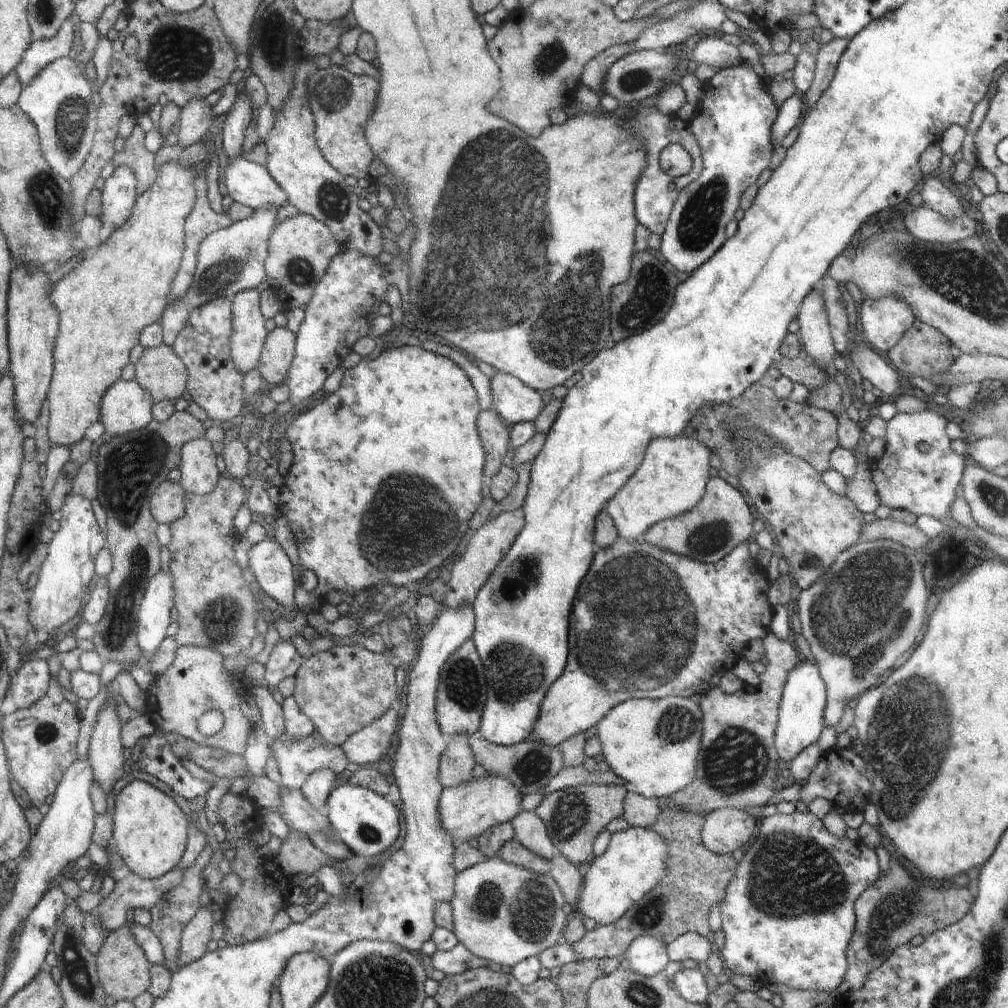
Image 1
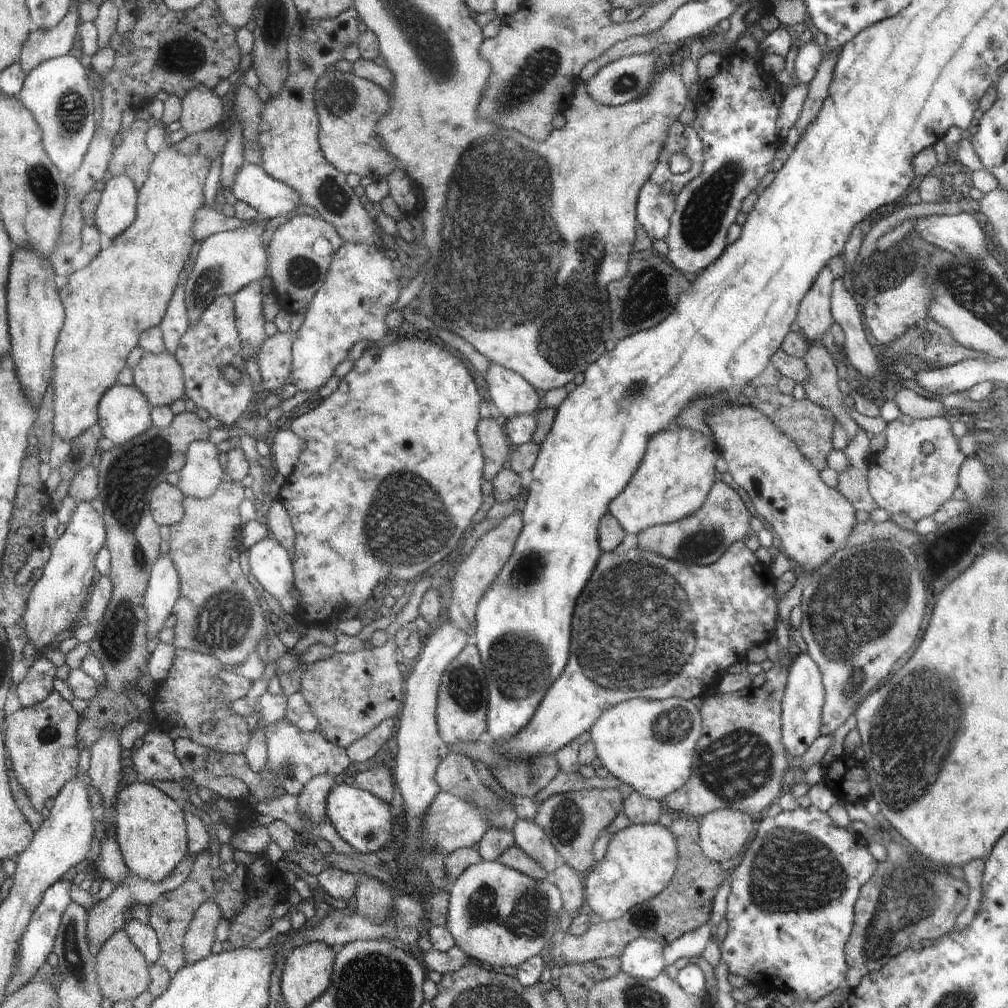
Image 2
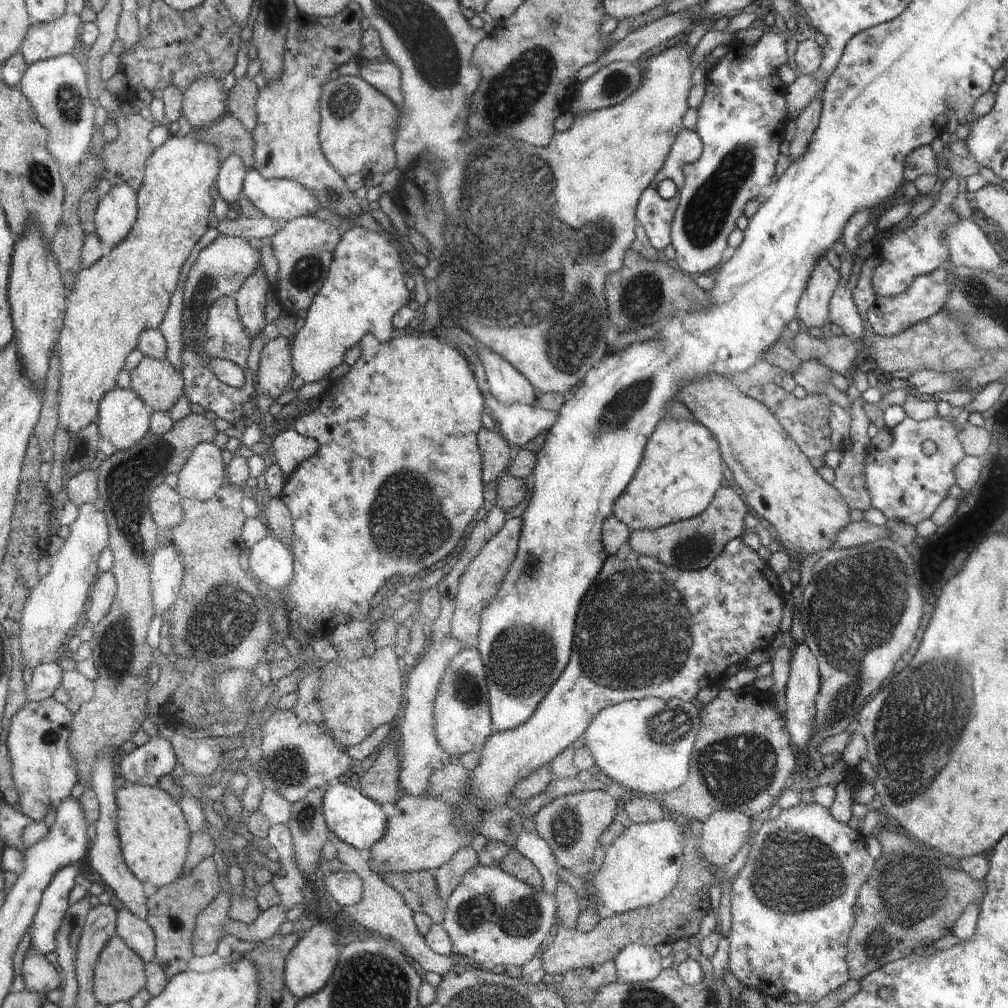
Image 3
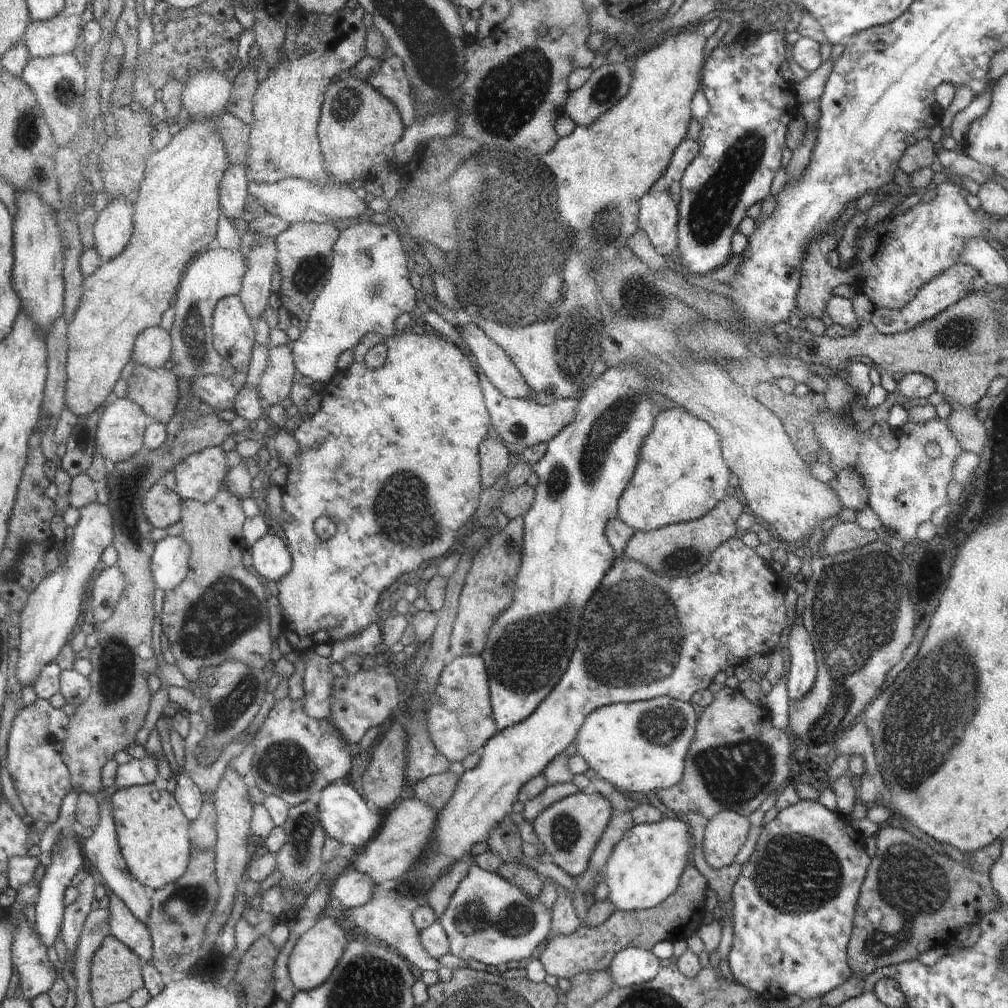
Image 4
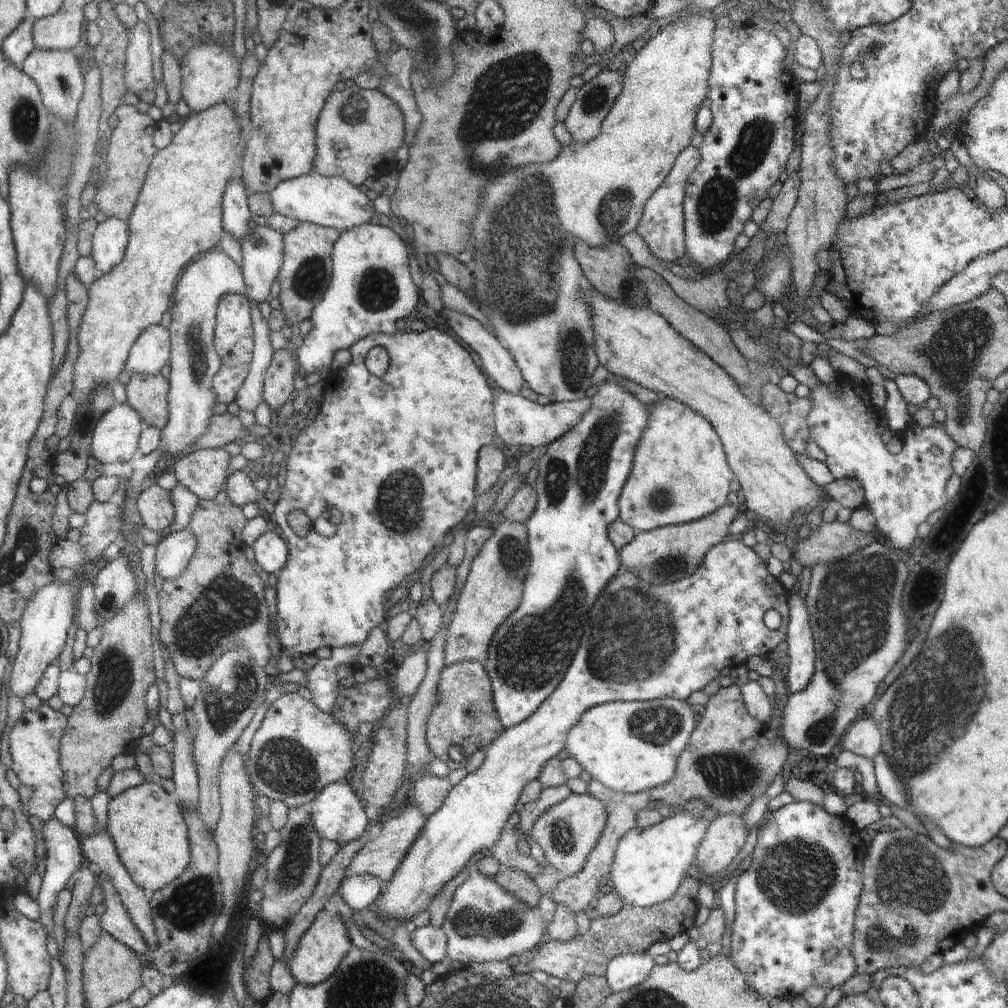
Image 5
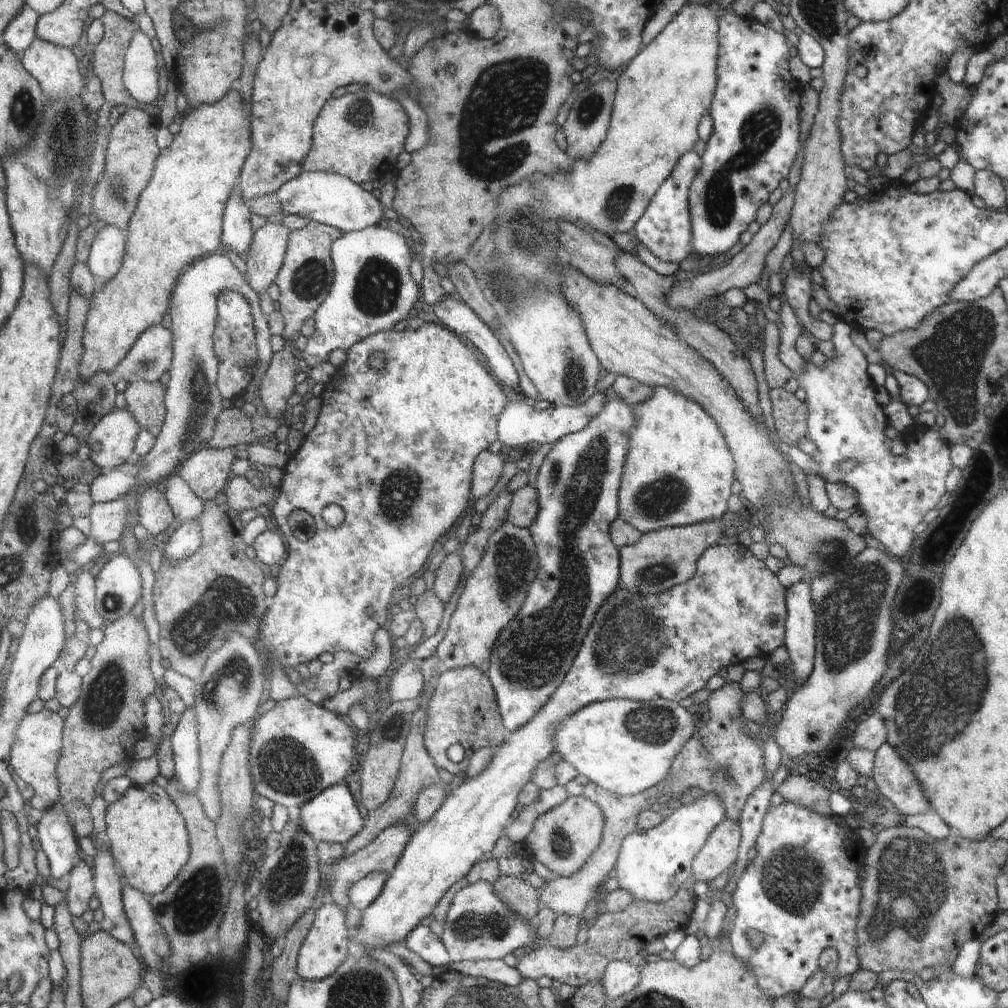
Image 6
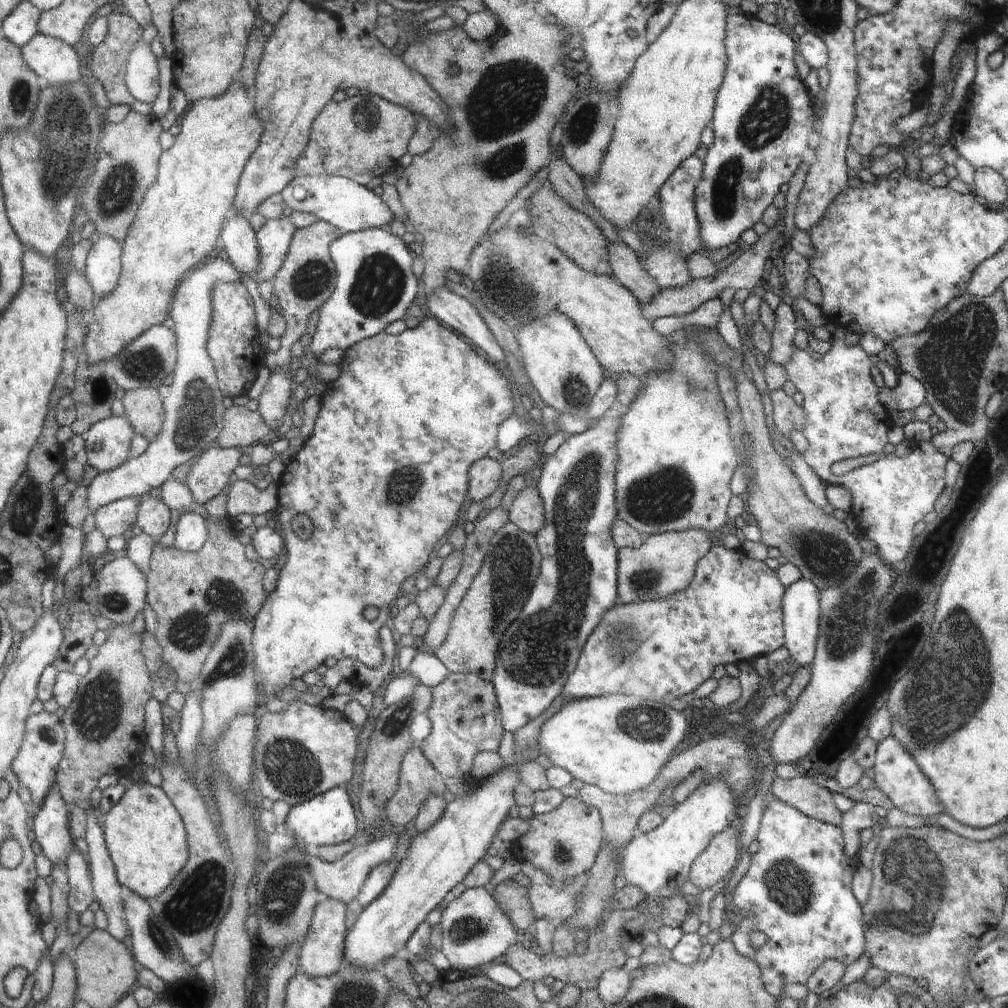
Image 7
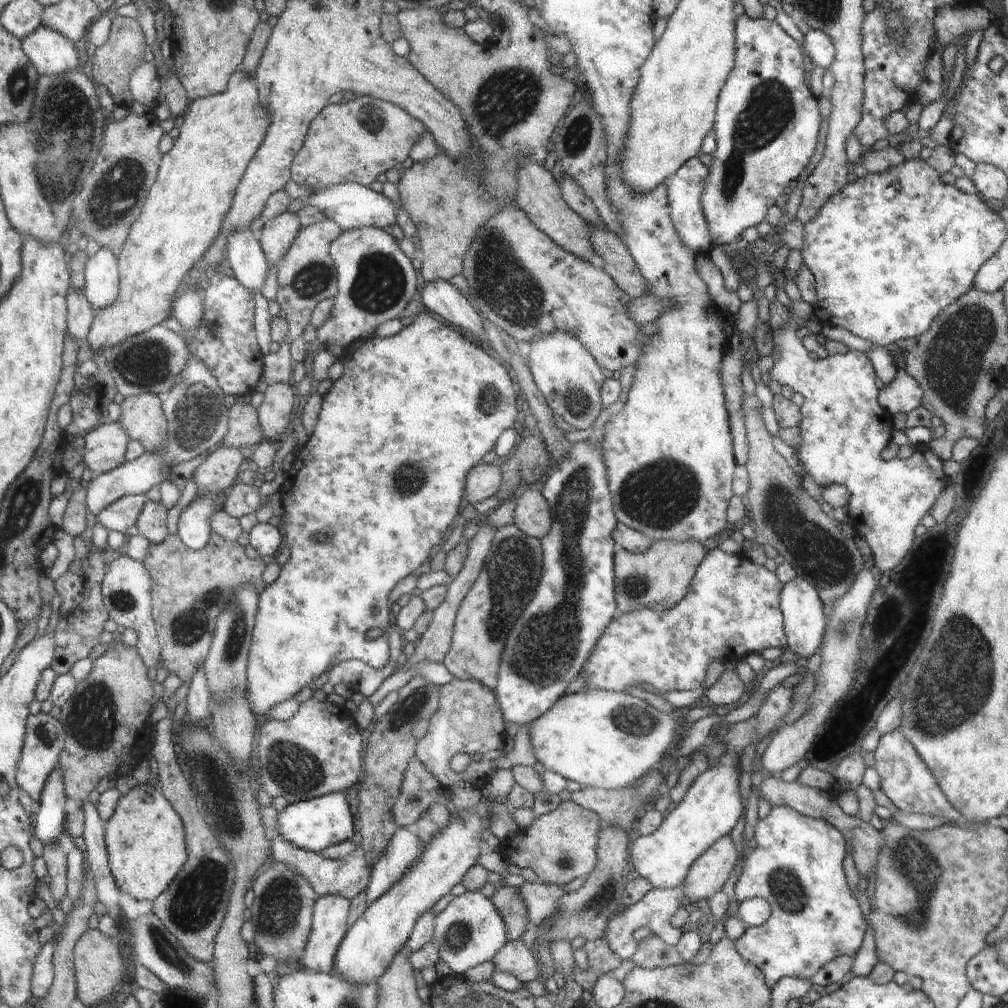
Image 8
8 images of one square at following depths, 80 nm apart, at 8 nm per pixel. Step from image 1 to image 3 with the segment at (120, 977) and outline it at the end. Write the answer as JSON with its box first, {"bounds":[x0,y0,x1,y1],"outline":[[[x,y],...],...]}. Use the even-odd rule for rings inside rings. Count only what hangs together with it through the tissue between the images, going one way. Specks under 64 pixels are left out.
{"bounds":[95,934,148,1007],"outline":[[[118,934],[102,952],[95,972],[95,994],[97,1000],[107,1007],[120,1002],[131,1003],[136,996],[148,987],[148,963],[146,963],[136,950],[133,950],[124,938]]]}

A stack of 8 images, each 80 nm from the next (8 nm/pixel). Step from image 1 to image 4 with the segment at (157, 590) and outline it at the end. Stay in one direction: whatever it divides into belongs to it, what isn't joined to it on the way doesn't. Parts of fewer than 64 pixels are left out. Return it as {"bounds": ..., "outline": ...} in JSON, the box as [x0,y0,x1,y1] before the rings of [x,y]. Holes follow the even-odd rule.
{"bounds":[152,535,191,594],"outline":[[[180,535],[166,536],[157,542],[152,567],[157,587],[164,594],[170,594],[183,584],[189,570],[188,558],[191,558],[190,548]]]}

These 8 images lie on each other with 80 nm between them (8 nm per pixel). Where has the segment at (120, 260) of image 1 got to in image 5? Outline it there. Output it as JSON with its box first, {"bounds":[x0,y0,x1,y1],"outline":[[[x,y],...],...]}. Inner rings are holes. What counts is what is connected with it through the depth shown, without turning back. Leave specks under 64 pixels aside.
{"bounds":[74,101,242,404],"outline":[[[222,101],[206,110],[197,112],[197,114],[190,113],[188,120],[181,124],[178,133],[173,135],[172,142],[166,146],[166,148],[159,149],[158,155],[155,156],[155,161],[152,163],[151,172],[147,176],[147,182],[142,188],[142,193],[138,196],[140,206],[135,208],[136,214],[132,214],[129,222],[131,241],[129,242],[127,257],[124,259],[123,264],[118,265],[110,274],[100,276],[100,278],[98,278],[93,284],[93,287],[89,290],[89,307],[83,318],[83,323],[81,324],[79,332],[82,352],[76,365],[76,372],[74,372],[74,374],[76,374],[76,377],[74,378],[75,395],[82,403],[90,404],[90,400],[92,400],[92,396],[96,394],[98,388],[108,385],[112,386],[118,382],[118,378],[122,376],[122,372],[127,370],[127,364],[132,349],[138,342],[140,336],[144,334],[145,330],[148,330],[149,326],[161,324],[164,312],[166,312],[168,306],[170,306],[170,298],[172,298],[172,294],[175,294],[174,288],[176,288],[176,282],[178,282],[178,278],[180,278],[180,272],[182,272],[182,268],[186,266],[186,260],[190,262],[196,254],[202,255],[202,252],[206,252],[206,250],[218,248],[218,242],[220,242],[220,238],[222,238],[222,232],[225,231],[224,228],[222,228],[223,194],[225,193],[225,189],[229,186],[232,176],[234,176],[232,172],[234,172],[236,166],[238,166],[238,154],[240,154],[238,150],[240,150],[240,146],[242,146],[242,132],[240,132],[240,122],[238,122],[237,114],[230,103]]]}

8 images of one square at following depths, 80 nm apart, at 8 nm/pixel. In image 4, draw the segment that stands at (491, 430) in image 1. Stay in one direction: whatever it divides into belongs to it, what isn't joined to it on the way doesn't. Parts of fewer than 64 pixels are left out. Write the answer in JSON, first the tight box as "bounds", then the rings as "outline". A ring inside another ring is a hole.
{"bounds":[479,436,510,489],"outline":[[[488,436],[479,447],[479,458],[484,458],[484,489],[491,488],[510,464],[506,462],[506,446]]]}

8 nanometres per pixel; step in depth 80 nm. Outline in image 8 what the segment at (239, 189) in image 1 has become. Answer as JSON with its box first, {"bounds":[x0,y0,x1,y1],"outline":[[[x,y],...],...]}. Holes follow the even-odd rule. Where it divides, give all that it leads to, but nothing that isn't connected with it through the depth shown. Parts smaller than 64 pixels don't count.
{"bounds":[285,182,401,230],"outline":[[[288,182],[288,190],[285,191],[291,196],[291,200],[302,198],[306,200],[306,205],[317,206],[321,211],[325,212],[327,218],[339,223],[343,230],[363,226],[381,228],[392,226],[395,224],[397,212],[401,208],[401,203],[396,204],[384,193],[377,193],[369,187],[353,182],[343,182],[334,186],[329,186],[323,191],[312,191],[306,185]]]}

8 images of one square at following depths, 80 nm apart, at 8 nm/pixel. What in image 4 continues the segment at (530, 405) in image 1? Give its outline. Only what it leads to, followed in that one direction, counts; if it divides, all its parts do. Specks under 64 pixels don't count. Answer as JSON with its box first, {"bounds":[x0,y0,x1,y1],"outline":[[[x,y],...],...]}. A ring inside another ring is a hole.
{"bounds":[459,322,532,400],"outline":[[[462,322],[459,333],[482,368],[487,380],[506,398],[529,400],[532,388],[523,378],[522,372],[515,366],[502,347],[490,338],[475,324]]]}

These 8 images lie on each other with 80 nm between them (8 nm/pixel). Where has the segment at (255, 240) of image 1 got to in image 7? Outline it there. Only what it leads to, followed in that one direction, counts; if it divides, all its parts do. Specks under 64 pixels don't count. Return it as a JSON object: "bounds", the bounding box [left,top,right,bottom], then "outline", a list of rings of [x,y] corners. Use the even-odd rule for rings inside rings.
{"bounds":[89,259,240,514],"outline":[[[214,259],[204,262],[196,270],[191,271],[180,282],[179,290],[175,296],[175,302],[171,308],[172,320],[174,320],[174,329],[177,338],[177,361],[172,375],[172,384],[166,387],[164,397],[164,410],[166,417],[163,422],[160,436],[150,445],[150,448],[138,458],[130,459],[126,464],[123,464],[119,469],[100,473],[91,482],[89,487],[89,501],[94,514],[103,506],[112,504],[120,499],[128,497],[144,498],[148,496],[150,490],[160,488],[170,477],[174,468],[178,468],[180,464],[188,462],[190,458],[199,456],[208,450],[208,448],[216,445],[216,440],[220,438],[220,426],[222,422],[222,412],[224,412],[224,404],[222,404],[222,394],[218,392],[219,381],[216,374],[215,363],[207,351],[208,331],[210,330],[212,320],[212,297],[211,292],[215,288],[215,284],[222,282],[240,281],[240,272],[227,259]]]}

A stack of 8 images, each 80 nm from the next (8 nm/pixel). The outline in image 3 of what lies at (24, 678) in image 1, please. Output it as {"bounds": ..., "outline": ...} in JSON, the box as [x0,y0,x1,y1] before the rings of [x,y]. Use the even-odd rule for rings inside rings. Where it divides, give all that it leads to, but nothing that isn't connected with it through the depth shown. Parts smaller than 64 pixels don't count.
{"bounds":[25,659,65,702],"outline":[[[46,659],[30,676],[27,676],[25,694],[28,702],[40,702],[53,698],[63,685],[65,671],[54,659]]]}

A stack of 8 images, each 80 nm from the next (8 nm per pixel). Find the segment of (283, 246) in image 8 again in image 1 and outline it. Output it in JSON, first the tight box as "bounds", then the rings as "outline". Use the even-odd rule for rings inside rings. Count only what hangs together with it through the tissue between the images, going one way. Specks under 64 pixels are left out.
{"bounds":[231,289,266,376],"outline":[[[258,289],[242,291],[234,295],[231,299],[232,314],[234,315],[234,325],[231,335],[231,359],[232,364],[242,372],[244,376],[249,371],[259,365],[260,352],[264,348],[264,338],[266,338],[266,328],[264,328],[264,318],[260,314],[260,300],[258,300]]]}

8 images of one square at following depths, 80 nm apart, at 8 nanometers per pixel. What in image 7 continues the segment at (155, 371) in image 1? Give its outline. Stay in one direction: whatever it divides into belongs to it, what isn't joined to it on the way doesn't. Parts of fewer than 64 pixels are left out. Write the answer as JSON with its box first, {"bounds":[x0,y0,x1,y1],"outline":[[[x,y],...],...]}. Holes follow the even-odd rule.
{"bounds":[122,385,166,443],"outline":[[[138,385],[133,391],[128,391],[122,399],[126,405],[128,420],[133,424],[138,435],[144,435],[153,443],[162,430],[163,422],[166,417],[166,411],[162,410],[162,402],[160,402],[161,389],[154,387]]]}

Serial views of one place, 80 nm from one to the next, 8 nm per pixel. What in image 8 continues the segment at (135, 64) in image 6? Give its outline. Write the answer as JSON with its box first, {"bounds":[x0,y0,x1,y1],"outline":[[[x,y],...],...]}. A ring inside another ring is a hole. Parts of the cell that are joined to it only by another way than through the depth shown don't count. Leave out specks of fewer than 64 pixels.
{"bounds":[131,58,160,111],"outline":[[[150,58],[141,63],[133,76],[131,87],[135,94],[135,100],[145,104],[150,111],[157,106],[160,97],[160,72],[158,67],[150,61]]]}

